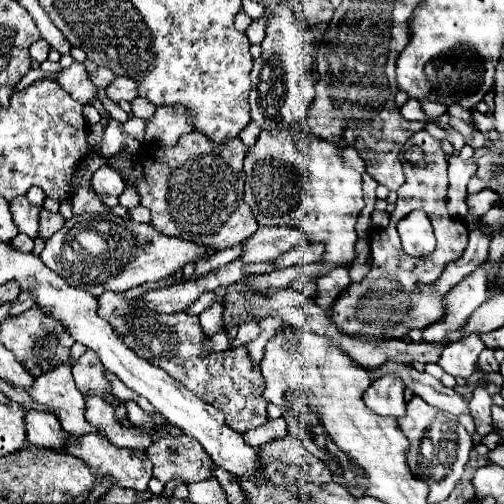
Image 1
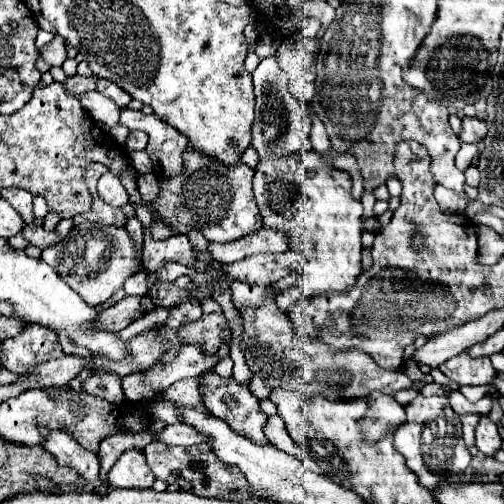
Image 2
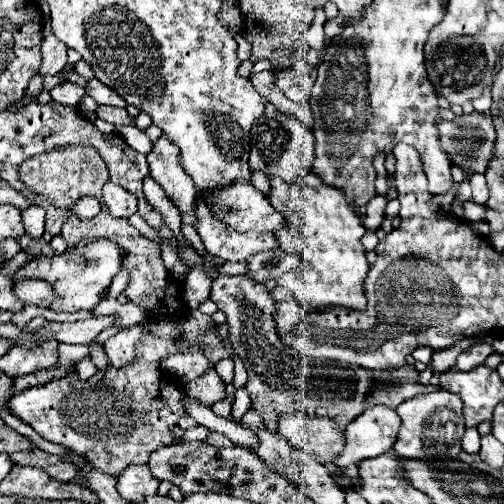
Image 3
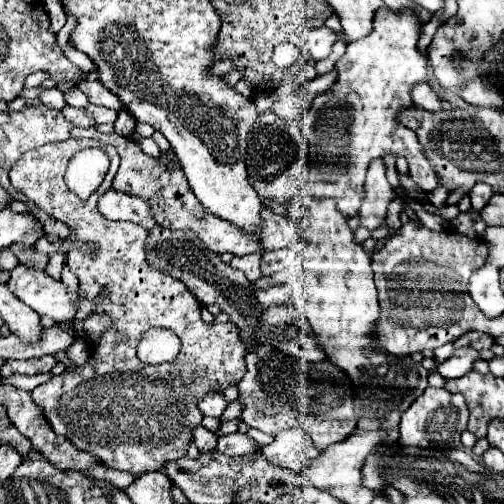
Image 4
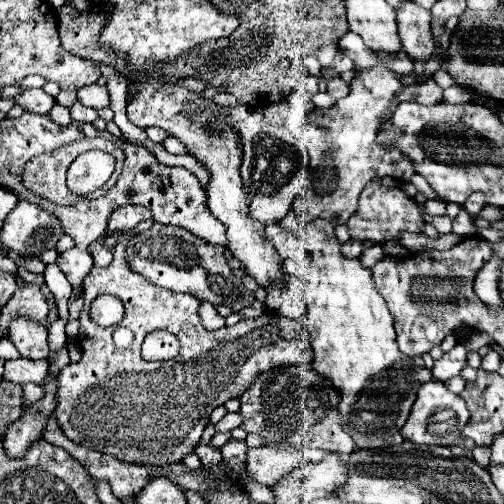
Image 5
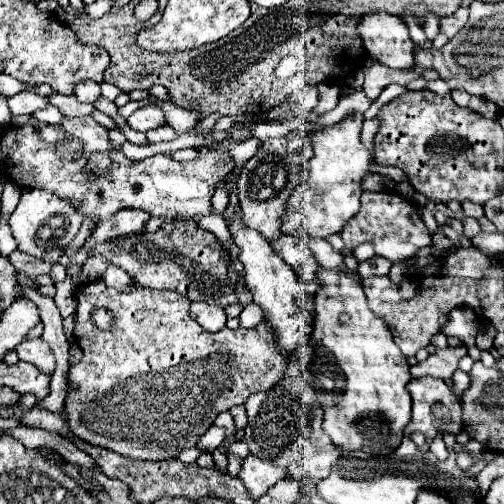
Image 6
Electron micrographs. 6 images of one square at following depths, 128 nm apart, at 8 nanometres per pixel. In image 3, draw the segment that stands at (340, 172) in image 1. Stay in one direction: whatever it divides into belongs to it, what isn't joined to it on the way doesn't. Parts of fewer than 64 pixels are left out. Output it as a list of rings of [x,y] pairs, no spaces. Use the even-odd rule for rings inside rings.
[[[310,170],[296,184],[284,184],[276,178],[270,178],[270,182],[270,204],[286,218],[286,228],[276,232],[278,248],[296,258],[296,266],[291,271],[298,271],[294,280],[284,280],[282,286],[286,286],[300,304],[316,312],[336,306],[366,310],[364,280],[370,266],[360,242],[366,230],[348,206],[342,190],[326,186]]]

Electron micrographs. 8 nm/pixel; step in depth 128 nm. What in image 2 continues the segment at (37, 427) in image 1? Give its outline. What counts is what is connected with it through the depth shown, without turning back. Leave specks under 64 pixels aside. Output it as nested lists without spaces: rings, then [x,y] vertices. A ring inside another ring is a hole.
[[[60,430],[48,432],[48,440],[42,444],[58,464],[74,468],[82,478],[86,478],[92,486],[94,492],[104,496],[108,492],[108,484],[100,480],[100,460],[94,452],[88,452],[82,448],[72,436]]]

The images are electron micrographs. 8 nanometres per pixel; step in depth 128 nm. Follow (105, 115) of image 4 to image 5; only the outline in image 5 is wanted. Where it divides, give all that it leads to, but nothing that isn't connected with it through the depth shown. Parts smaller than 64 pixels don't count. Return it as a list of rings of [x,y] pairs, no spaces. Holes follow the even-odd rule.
[[[74,102],[70,106],[70,116],[72,116],[72,120],[80,120],[80,122],[94,122],[96,120],[96,110],[88,108],[80,102]]]

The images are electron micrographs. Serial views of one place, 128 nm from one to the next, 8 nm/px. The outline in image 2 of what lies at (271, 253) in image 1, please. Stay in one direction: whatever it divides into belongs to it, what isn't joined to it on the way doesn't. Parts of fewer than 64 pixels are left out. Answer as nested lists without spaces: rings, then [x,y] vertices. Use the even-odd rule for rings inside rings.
[[[262,228],[260,232],[242,236],[238,240],[228,242],[228,244],[210,242],[208,250],[214,256],[214,260],[230,264],[230,262],[238,262],[238,260],[248,258],[258,252],[286,252],[288,250],[288,236],[284,238],[282,232]]]

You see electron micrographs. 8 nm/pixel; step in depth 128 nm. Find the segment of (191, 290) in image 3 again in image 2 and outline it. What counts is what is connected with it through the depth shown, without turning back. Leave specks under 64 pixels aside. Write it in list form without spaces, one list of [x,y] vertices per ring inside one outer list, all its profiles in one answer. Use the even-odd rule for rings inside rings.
[[[150,228],[146,232],[148,236],[143,236],[143,257],[144,267],[155,272],[163,265],[173,262],[184,264],[188,268],[194,268],[196,258],[192,256],[192,246],[184,234],[172,236],[166,240],[154,241],[150,236]]]

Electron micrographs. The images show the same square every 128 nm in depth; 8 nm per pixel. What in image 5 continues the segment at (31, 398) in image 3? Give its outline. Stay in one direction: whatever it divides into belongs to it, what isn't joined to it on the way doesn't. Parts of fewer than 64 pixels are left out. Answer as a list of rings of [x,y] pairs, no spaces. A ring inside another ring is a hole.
[[[104,138],[80,140],[80,142],[76,142],[76,144],[66,144],[64,148],[58,148],[56,152],[48,154],[48,156],[36,156],[36,160],[30,160],[30,162],[28,162],[28,168],[26,168],[26,172],[24,172],[24,186],[26,186],[28,190],[32,190],[34,194],[40,194],[40,196],[48,198],[48,200],[50,200],[50,202],[54,202],[54,204],[76,204],[76,200],[78,200],[80,196],[74,196],[74,194],[70,194],[70,192],[68,192],[68,188],[66,188],[66,170],[68,170],[68,166],[70,166],[70,162],[72,162],[72,160],[76,160],[82,152],[92,150],[92,148],[98,148],[98,146],[102,146],[102,144],[112,146],[112,154],[116,154],[116,168],[114,168],[114,174],[110,176],[108,184],[106,184],[106,186],[102,186],[98,192],[92,192],[92,196],[90,196],[90,198],[102,196],[108,188],[112,188],[112,184],[116,182],[116,178],[118,178],[118,174],[120,174],[120,170],[122,170],[122,164],[124,164],[124,154],[122,154],[122,150],[120,150],[114,142],[104,140]],[[126,234],[124,242],[114,248],[112,266],[94,266],[92,272],[84,278],[84,308],[80,312],[82,358],[76,364],[68,364],[64,372],[60,372],[60,390],[56,394],[56,418],[64,434],[74,442],[116,456],[124,462],[164,466],[172,462],[182,462],[184,456],[196,448],[206,424],[210,422],[210,414],[214,408],[226,404],[230,398],[240,398],[244,390],[248,390],[256,382],[256,376],[270,368],[308,366],[312,362],[312,346],[308,340],[308,330],[304,326],[298,326],[296,320],[278,314],[262,314],[256,320],[240,320],[236,326],[224,326],[222,330],[208,332],[198,316],[201,304],[198,298],[156,288],[152,282],[144,280],[140,274],[128,268],[126,244],[130,238],[132,234]],[[100,294],[112,294],[124,304],[126,316],[120,326],[98,328],[90,320],[90,304]],[[154,330],[168,330],[178,338],[180,352],[176,358],[164,362],[150,362],[142,358],[140,348],[144,336]]]

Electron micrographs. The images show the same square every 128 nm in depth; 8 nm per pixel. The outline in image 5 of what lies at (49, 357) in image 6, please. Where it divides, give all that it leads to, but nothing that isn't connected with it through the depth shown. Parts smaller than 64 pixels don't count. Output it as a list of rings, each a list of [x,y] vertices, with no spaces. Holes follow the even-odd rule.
[[[16,318],[10,324],[10,340],[18,348],[18,352],[24,358],[40,360],[48,358],[48,330],[42,326],[42,322],[30,322],[24,318]]]

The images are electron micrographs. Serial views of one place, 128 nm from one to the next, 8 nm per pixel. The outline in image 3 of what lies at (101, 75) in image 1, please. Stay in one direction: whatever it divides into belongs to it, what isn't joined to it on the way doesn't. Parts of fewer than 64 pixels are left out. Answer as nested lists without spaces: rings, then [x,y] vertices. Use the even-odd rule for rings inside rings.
[[[62,82],[62,84],[56,84],[52,90],[50,90],[50,96],[54,102],[58,104],[64,104],[64,106],[78,106],[78,102],[82,100],[84,96],[84,88],[82,86],[76,86],[72,82]]]

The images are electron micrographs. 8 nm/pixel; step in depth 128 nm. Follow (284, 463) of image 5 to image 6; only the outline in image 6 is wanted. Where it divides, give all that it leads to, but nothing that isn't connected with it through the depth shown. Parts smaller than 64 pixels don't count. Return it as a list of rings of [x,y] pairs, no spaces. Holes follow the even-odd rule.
[[[252,454],[244,458],[244,466],[238,474],[240,482],[254,500],[258,500],[268,488],[272,488],[272,484],[276,484],[276,480],[282,480],[284,476],[286,470],[274,466],[272,462],[264,462]]]

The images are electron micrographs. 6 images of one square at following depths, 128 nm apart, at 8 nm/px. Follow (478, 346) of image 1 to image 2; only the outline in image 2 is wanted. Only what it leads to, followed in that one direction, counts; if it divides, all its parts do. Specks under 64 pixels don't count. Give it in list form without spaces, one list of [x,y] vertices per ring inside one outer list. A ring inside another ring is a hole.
[[[468,352],[454,356],[452,360],[448,360],[448,364],[442,364],[440,370],[460,388],[462,386],[490,386],[498,374],[490,358],[470,358]]]

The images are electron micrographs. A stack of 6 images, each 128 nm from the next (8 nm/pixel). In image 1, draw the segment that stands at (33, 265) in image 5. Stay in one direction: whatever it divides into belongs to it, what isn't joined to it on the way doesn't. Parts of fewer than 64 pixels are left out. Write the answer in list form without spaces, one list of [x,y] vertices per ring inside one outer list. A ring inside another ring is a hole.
[[[42,210],[40,214],[40,228],[38,228],[38,238],[48,240],[54,232],[58,232],[64,226],[64,218],[60,214],[52,214],[48,210]]]

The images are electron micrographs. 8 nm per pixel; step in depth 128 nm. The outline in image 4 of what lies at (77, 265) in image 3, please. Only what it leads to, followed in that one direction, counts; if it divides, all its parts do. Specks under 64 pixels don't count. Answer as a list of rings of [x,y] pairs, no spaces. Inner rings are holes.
[[[18,264],[12,270],[8,290],[26,302],[40,316],[50,316],[56,322],[72,320],[78,312],[78,306],[70,300],[68,290],[62,282],[52,280],[46,272],[34,270]]]

